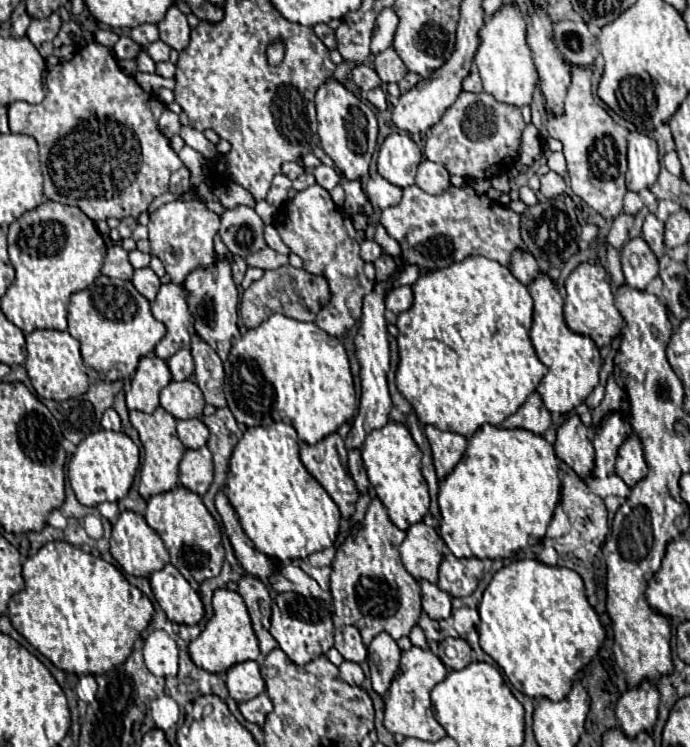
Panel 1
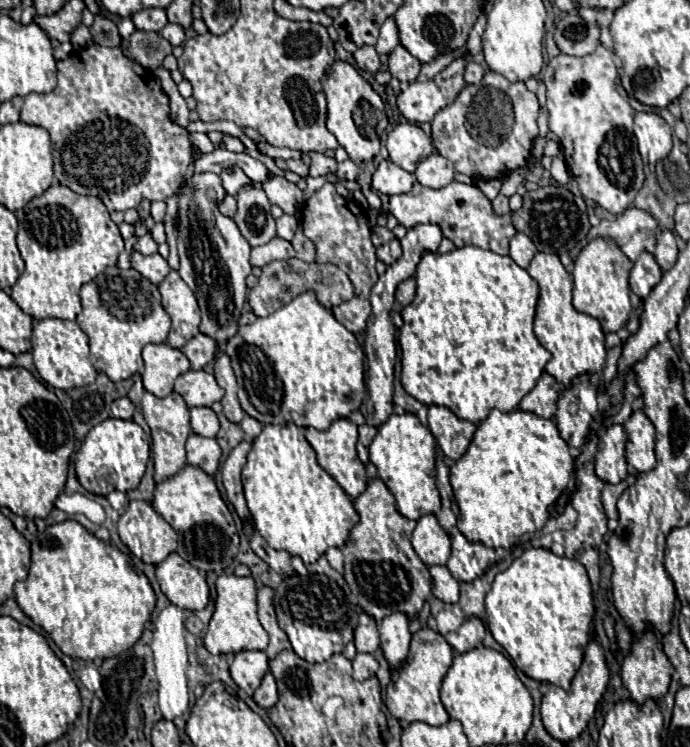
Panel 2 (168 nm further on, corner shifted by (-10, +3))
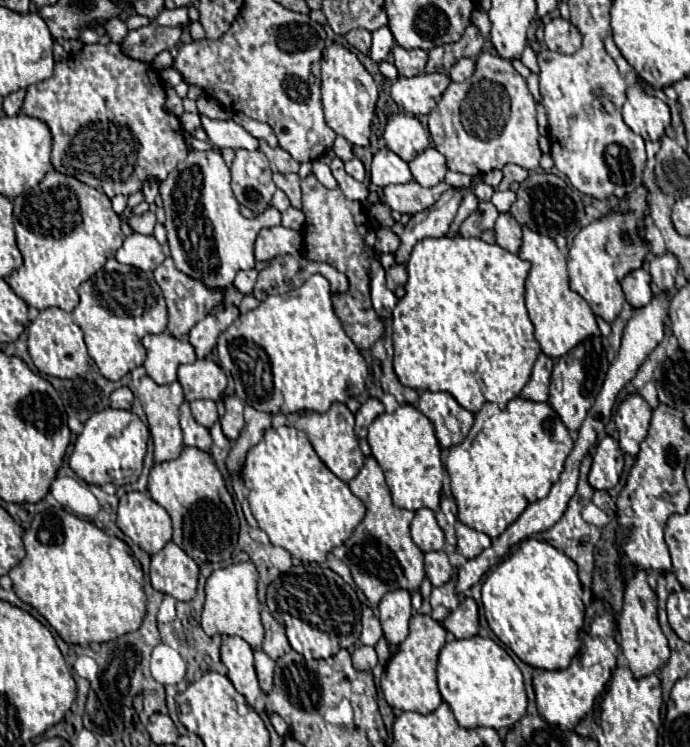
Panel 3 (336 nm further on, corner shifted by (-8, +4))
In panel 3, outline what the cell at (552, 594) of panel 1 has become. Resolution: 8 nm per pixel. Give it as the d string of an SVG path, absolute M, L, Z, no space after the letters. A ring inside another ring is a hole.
M524 539L510 557L500 561L486 577L482 585L484 615L496 637L508 645L524 663L540 669L566 669L572 657L580 649L580 629L584 623L584 603L582 603L582 583L578 579L576 563L552 547L546 541Z

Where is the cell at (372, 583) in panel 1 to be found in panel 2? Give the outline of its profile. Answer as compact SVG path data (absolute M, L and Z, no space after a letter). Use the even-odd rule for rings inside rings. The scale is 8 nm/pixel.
M380 478L372 480L366 492L354 500L354 508L360 522L352 528L348 538L348 554L344 554L344 580L358 598L358 606L376 622L392 612L404 612L412 622L432 594L430 572L410 544L416 522L404 518L396 510L396 500Z

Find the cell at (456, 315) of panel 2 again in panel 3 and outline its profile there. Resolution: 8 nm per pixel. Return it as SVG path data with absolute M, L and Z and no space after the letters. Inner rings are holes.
M444 235L418 241L408 257L406 271L406 293L392 311L394 371L400 383L416 391L446 391L472 413L486 401L506 407L528 383L532 365L540 353L540 343L534 339L534 325L524 305L524 281L530 263L482 239Z

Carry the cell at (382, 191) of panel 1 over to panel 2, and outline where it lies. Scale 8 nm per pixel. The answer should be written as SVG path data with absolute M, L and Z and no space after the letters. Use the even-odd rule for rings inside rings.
M382 160L378 170L372 176L372 188L386 196L410 192L412 182L414 182L414 176L402 170L400 166L396 166L392 160Z

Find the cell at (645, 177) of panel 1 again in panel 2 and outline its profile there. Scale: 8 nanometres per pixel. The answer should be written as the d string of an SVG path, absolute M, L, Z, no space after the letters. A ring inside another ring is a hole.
M636 114L634 134L638 138L638 150L646 166L654 166L672 150L670 126L658 114Z

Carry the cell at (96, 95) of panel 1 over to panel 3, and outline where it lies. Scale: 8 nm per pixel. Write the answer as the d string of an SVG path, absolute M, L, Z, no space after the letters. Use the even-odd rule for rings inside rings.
M108 43L108 45L84 45L80 53L76 55L70 55L66 61L60 61L54 65L54 75L50 79L44 79L42 83L36 83L36 85L30 85L28 91L26 91L26 99L24 99L24 105L22 105L22 113L30 115L30 117L38 117L42 119L50 131L52 131L52 137L54 137L54 147L52 147L52 165L56 171L64 173L64 175L72 175L76 177L78 181L98 189L98 191L104 191L108 197L114 197L118 193L124 193L124 195L132 195L136 191L142 189L142 181L146 177L156 177L158 181L164 181L166 175L170 171L174 171L174 167L186 159L188 155L188 149L186 149L186 143L184 143L184 135L182 135L182 125L178 121L176 115L170 115L166 109L164 109L164 101L166 101L166 91L164 91L164 85L160 81L160 75L158 71L150 65L150 63L142 63L142 61L136 61L136 59L130 59L122 53L120 45L118 43Z

